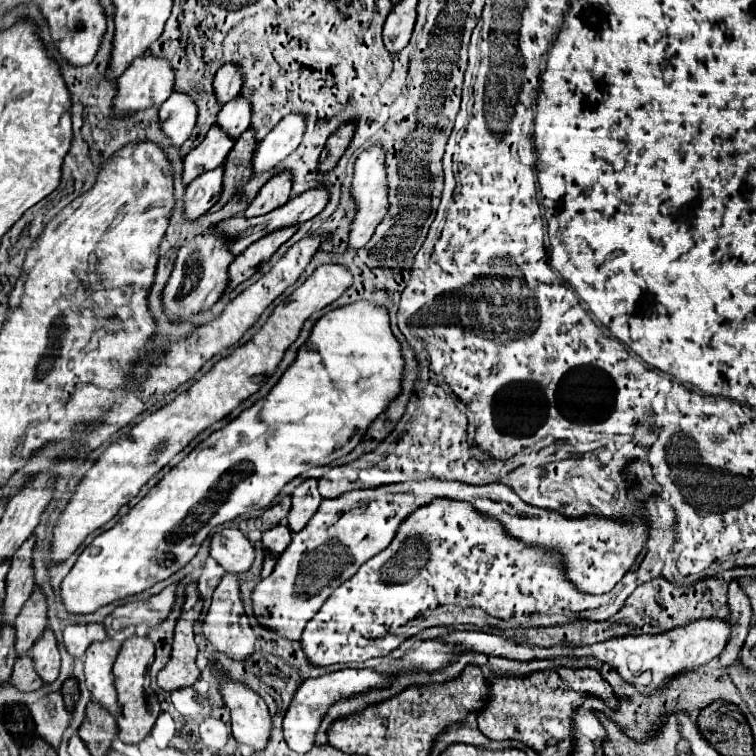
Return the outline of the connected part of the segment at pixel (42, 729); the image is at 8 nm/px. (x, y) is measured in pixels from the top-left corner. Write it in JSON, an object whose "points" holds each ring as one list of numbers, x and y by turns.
{"points":[[49,693,31,707,31,715,37,725,37,735,53,749,61,745,63,733,69,727,71,715,65,711,61,693]]}

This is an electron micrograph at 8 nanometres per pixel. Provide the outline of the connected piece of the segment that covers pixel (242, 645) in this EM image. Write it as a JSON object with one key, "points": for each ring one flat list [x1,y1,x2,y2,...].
{"points":[[225,575,219,587,213,593,213,603,203,619,203,635,207,641,221,653,225,653,233,661,245,661,255,653,255,635,249,627,249,617,243,613,243,603,239,597,239,583,235,575]]}

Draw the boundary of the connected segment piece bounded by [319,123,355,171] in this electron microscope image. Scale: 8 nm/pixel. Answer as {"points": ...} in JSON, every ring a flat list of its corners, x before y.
{"points":[[345,123,333,131,333,135,327,139,327,145,325,145,321,159,319,159,323,171,331,171,337,165,337,161,341,159,341,155,347,149,353,133,355,133,355,123]]}

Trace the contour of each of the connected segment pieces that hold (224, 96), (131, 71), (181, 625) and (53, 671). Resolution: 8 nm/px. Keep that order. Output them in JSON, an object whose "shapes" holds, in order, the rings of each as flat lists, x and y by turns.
{"shapes":[[[225,63,215,75,215,93,219,97,219,103,227,103,231,101,231,97,237,97,241,93,241,85,243,85,243,73,239,65]],[[147,51,145,55,137,57,125,69,123,77,119,77,119,81,117,81,117,87,119,87,119,93,115,97,115,113,117,115,129,115,129,113,135,113,139,109,165,103,175,89,175,71,167,59,157,57,157,55]],[[189,585,181,615,175,625,171,659,157,675,157,685,165,691,189,687,199,679,199,669,195,665,197,645,193,639,193,625,199,619,201,607,203,607,201,595,195,591,195,585]],[[45,629,39,641,35,641,35,645,31,647,29,655,43,683,53,683,59,675,59,651,57,651,57,641,51,629]]]}

